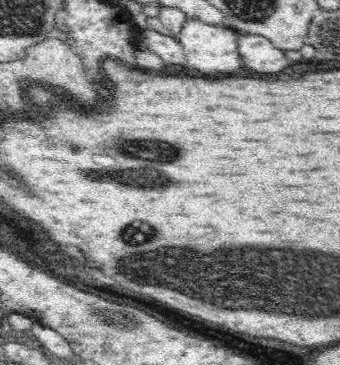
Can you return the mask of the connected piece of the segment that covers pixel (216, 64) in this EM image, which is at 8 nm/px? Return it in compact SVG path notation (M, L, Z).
M187 19L176 38L183 48L185 61L195 71L203 75L219 75L219 73L235 73L241 67L241 57L237 53L238 36L232 28L223 25L214 26L199 20Z

